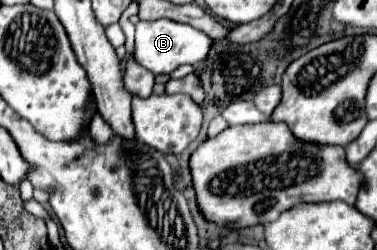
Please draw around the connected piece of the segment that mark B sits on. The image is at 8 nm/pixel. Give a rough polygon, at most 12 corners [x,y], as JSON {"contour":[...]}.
{"contour":[[139,20],[135,58],[153,74],[199,64],[213,46],[173,20]]}

